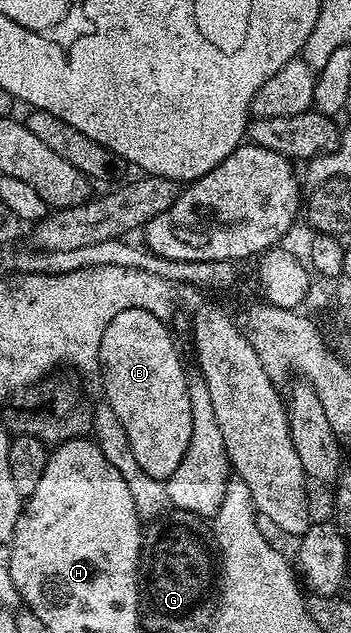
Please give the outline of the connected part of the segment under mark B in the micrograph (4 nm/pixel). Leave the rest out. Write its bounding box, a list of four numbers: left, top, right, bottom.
[100,310,192,482]

